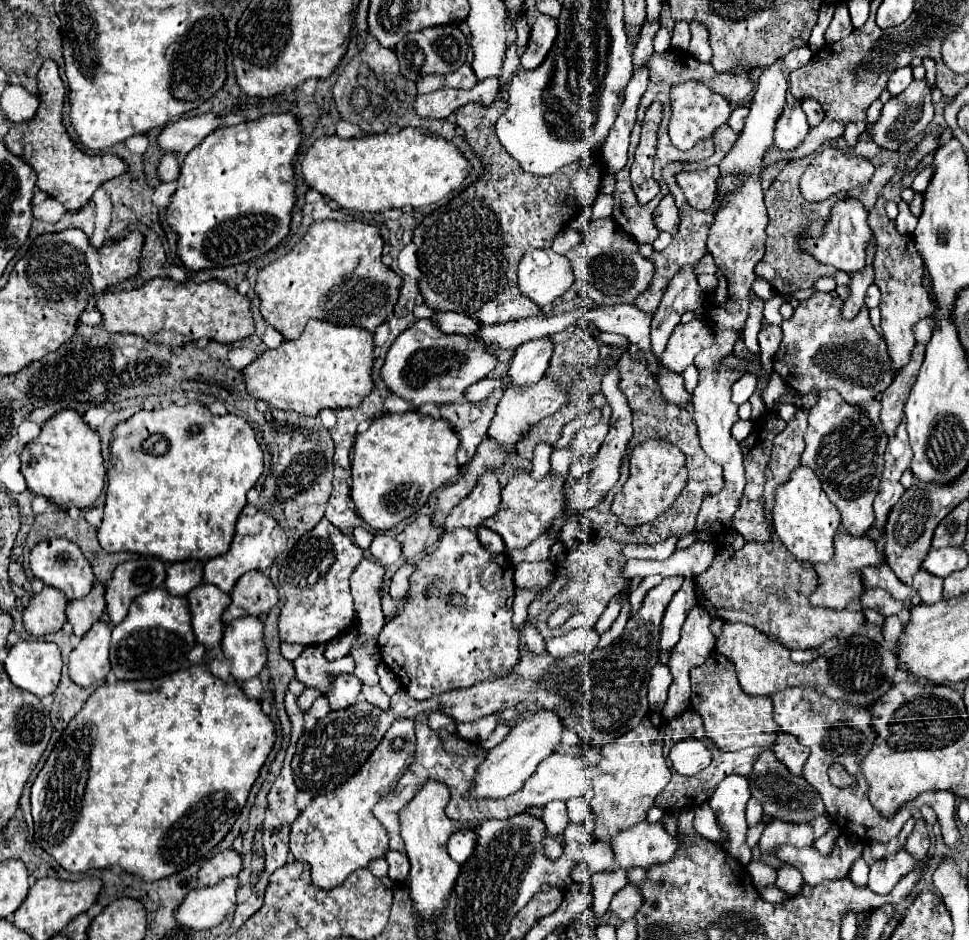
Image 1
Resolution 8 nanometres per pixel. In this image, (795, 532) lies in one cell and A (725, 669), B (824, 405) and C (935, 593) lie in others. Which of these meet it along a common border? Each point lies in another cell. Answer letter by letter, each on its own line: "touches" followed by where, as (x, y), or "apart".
A: apart
B: touches (823, 490)
C: apart

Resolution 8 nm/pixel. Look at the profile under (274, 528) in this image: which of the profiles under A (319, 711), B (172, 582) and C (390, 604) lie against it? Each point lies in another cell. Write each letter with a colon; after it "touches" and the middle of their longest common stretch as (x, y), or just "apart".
A: apart
B: touches (203, 571)
C: apart

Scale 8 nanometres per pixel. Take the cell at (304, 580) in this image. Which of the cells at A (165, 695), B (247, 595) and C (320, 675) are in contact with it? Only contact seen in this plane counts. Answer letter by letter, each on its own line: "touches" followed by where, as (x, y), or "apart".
A: apart
B: touches (278, 587)
C: touches (315, 644)

